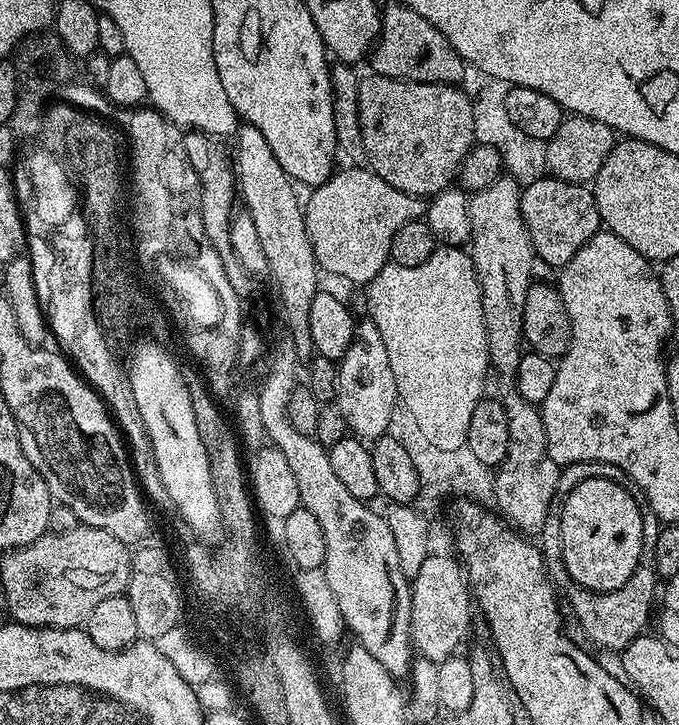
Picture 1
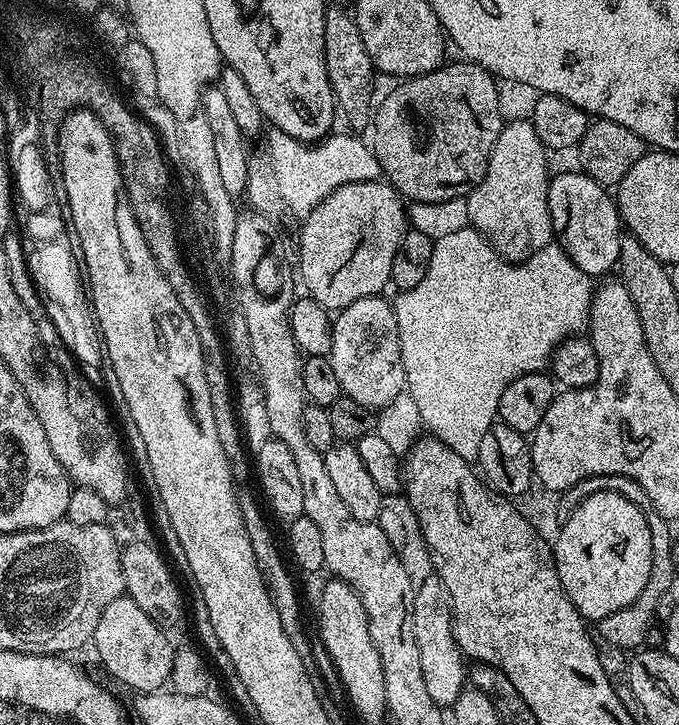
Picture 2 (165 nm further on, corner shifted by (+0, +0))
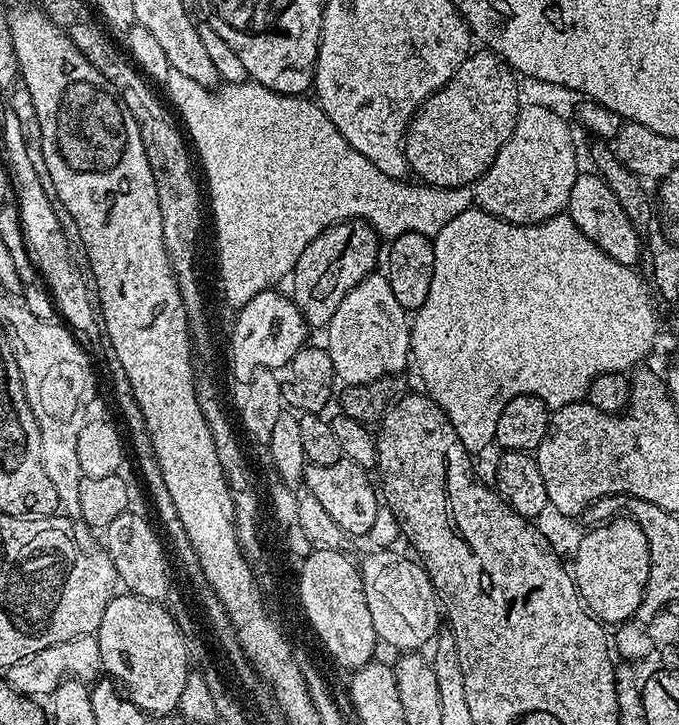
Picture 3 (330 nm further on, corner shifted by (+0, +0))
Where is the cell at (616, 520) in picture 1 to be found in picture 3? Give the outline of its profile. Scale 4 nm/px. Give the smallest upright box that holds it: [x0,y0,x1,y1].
[572,517,649,626]

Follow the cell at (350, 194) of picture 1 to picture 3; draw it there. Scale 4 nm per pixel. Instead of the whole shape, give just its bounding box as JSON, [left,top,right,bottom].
[290,222,382,329]

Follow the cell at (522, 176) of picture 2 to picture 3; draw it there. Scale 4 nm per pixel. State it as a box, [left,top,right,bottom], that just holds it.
[474,106,578,224]

